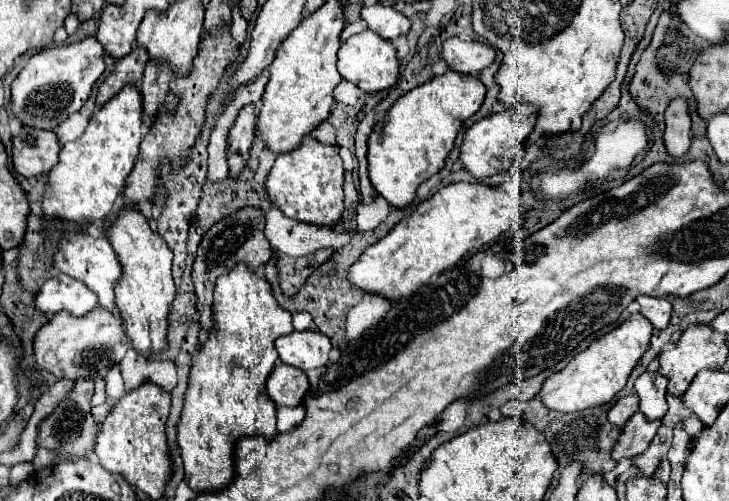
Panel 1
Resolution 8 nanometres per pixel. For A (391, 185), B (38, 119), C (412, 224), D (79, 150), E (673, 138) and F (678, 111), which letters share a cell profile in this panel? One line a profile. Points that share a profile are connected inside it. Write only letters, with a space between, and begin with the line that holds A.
A
B
C
D
E F

